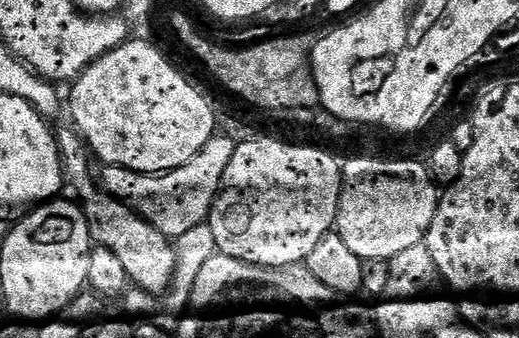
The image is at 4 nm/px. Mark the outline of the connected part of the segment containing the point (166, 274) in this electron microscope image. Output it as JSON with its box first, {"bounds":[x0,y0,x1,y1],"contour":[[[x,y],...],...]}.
{"bounds":[56,126,178,294],"contour":[[[67,126],[62,129],[59,127],[56,135],[58,153],[62,155],[64,180],[69,187],[70,184],[74,187],[75,194],[73,195],[82,203],[81,210],[90,227],[91,241],[97,247],[112,250],[112,254],[120,257],[124,270],[128,270],[131,285],[151,294],[165,293],[172,282],[178,261],[175,241],[165,236],[160,230],[156,230],[156,226],[149,224],[143,216],[138,215],[127,204],[123,204],[115,196],[111,196],[109,192],[99,187],[95,177],[94,180],[90,177],[91,157],[88,155],[88,146],[73,127]]]}

